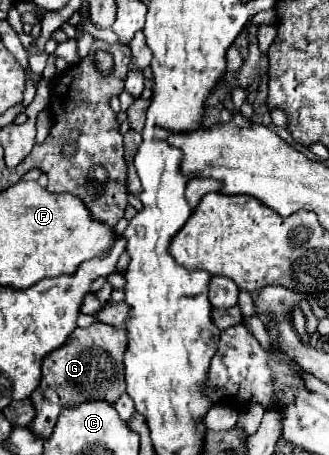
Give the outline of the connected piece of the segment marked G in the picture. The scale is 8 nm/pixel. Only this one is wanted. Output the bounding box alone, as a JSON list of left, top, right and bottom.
[28,323,128,439]

